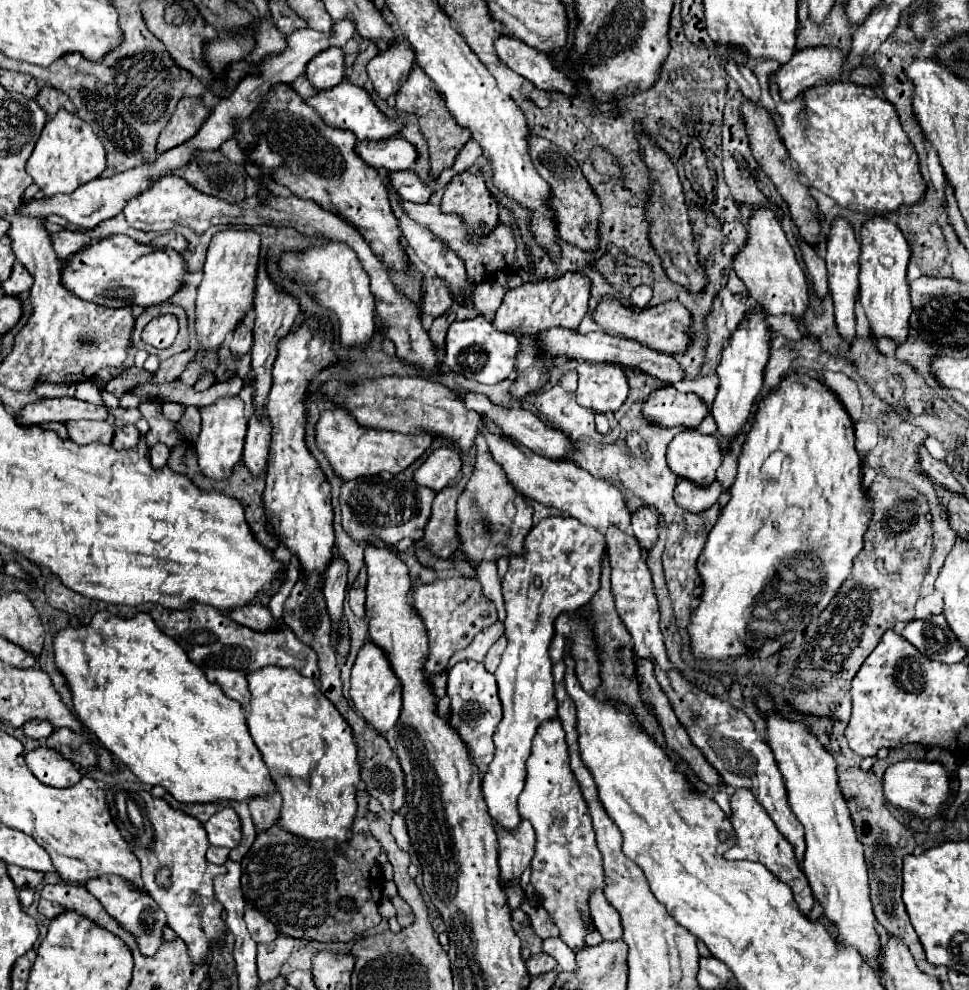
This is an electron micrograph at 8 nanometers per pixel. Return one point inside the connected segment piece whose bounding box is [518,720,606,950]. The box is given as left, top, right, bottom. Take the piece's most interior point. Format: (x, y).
(567, 867)

